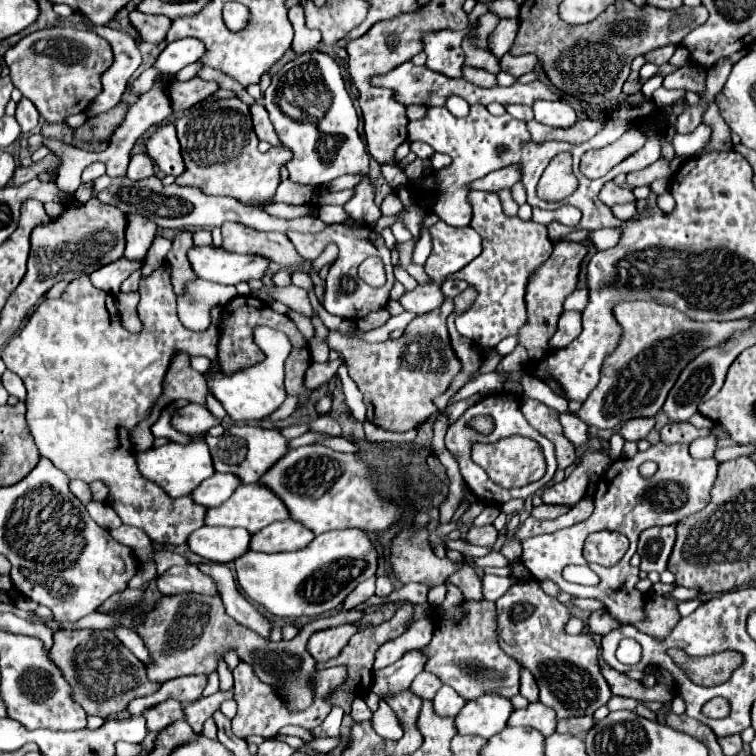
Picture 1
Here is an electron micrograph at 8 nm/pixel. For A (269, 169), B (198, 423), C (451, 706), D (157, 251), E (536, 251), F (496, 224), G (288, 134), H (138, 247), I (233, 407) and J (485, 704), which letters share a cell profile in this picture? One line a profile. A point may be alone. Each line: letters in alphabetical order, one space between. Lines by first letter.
A
B
C
D
E F
G
H
I
J

